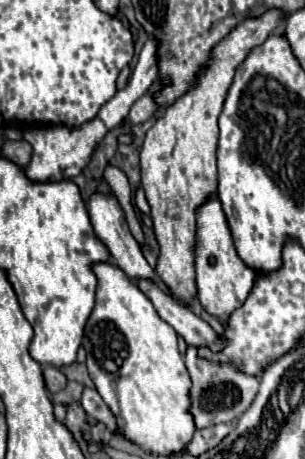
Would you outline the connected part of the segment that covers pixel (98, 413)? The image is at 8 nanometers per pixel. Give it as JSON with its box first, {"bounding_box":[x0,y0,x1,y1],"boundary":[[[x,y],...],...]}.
{"bounding_box":[82,388,116,432],"boundary":[[[84,388],[84,392],[82,392],[82,406],[84,406],[86,414],[92,420],[104,422],[112,432],[116,432],[116,420],[114,420],[114,416],[112,416],[112,412],[108,410],[108,406],[102,402],[100,394],[94,388]]]}

